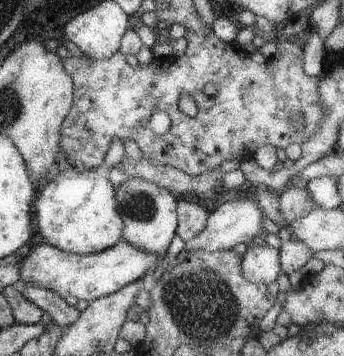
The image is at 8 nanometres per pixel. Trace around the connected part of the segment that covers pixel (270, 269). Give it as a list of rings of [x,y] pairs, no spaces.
[[[259,240],[251,241],[243,255],[241,269],[249,281],[269,285],[279,275],[279,251]]]

